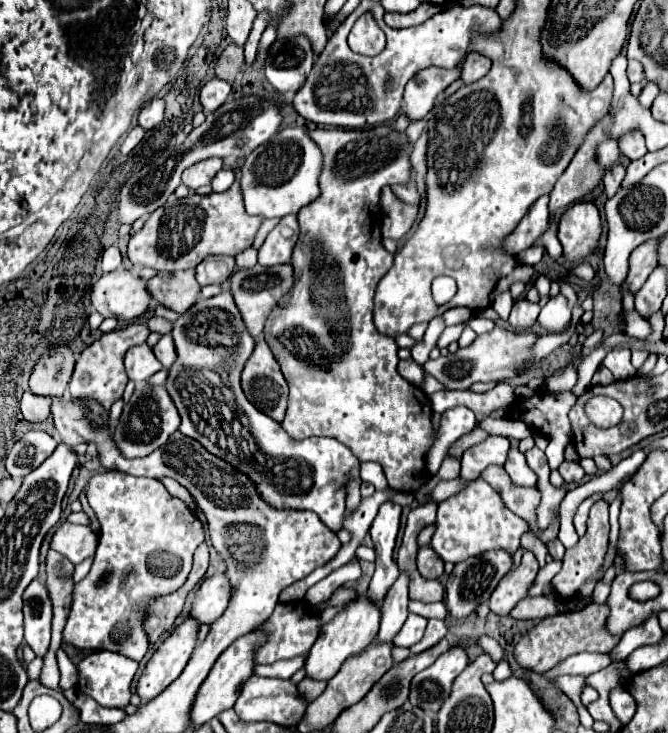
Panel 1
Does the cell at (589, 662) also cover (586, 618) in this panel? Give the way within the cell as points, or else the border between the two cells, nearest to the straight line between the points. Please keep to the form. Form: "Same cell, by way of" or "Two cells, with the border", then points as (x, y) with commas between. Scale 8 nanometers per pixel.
Two cells, with the border (543, 675), (545, 671), (552, 669), (557, 663), (561, 663), (563, 659), (566, 659), (569, 653), (597, 652), (610, 654)

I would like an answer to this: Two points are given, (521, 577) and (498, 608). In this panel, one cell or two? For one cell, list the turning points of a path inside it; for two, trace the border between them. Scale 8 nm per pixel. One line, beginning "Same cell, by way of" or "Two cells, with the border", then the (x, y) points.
Same cell, by way of (511, 599)

